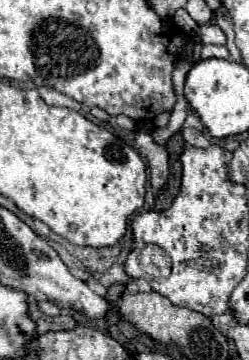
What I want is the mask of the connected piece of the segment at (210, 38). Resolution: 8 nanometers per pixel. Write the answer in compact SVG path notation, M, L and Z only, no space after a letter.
M217 24L203 26L203 44L225 44L225 42L227 42L227 38Z

